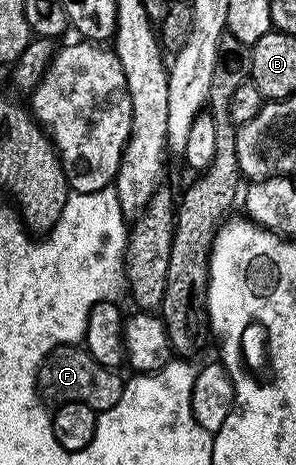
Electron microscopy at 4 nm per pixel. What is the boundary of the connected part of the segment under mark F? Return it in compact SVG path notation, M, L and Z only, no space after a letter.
M76 344L58 346L52 354L47 355L47 359L39 366L37 385L40 399L48 403L80 402L89 404L89 408L96 412L102 412L124 401L123 382L119 376L116 371L105 368L105 364L97 364L97 360L93 360L93 356L89 356L82 345Z

